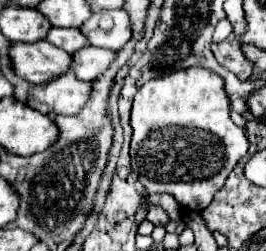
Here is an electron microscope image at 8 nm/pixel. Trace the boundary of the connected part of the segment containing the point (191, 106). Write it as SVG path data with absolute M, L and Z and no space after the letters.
M203 66L177 70L145 82L133 98L131 126L131 168L139 174L139 182L149 194L167 192L179 202L181 208L195 212L207 208L213 194L225 184L225 178L249 148L245 130L231 120L231 102L225 92L223 78Z

